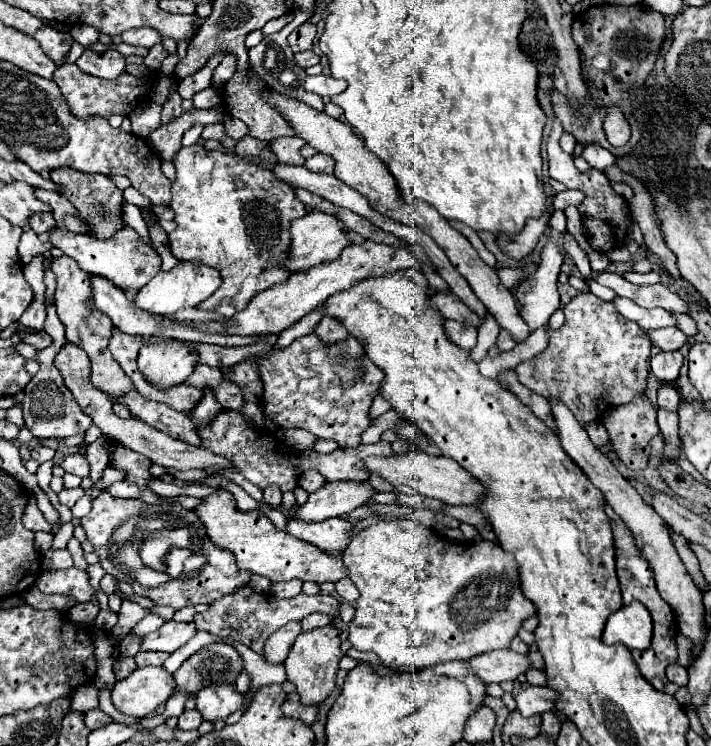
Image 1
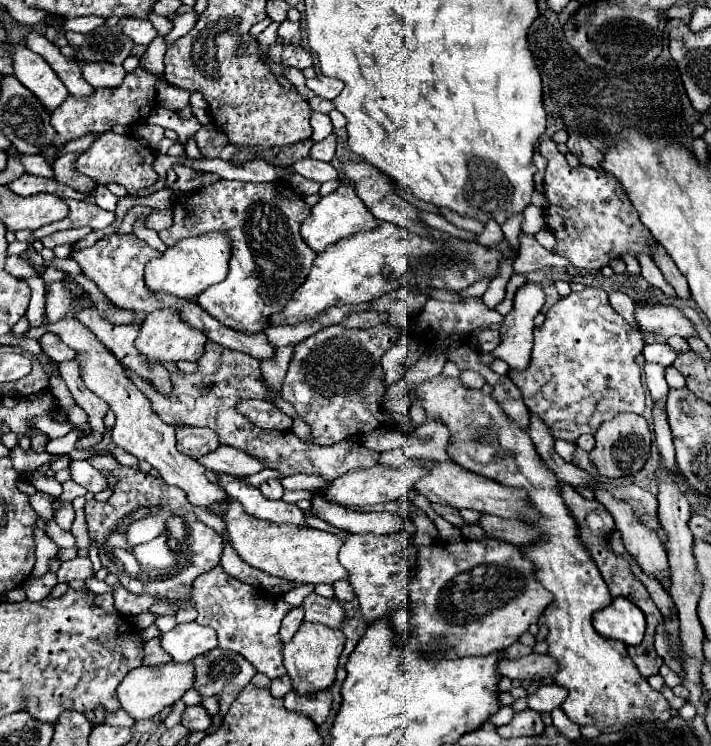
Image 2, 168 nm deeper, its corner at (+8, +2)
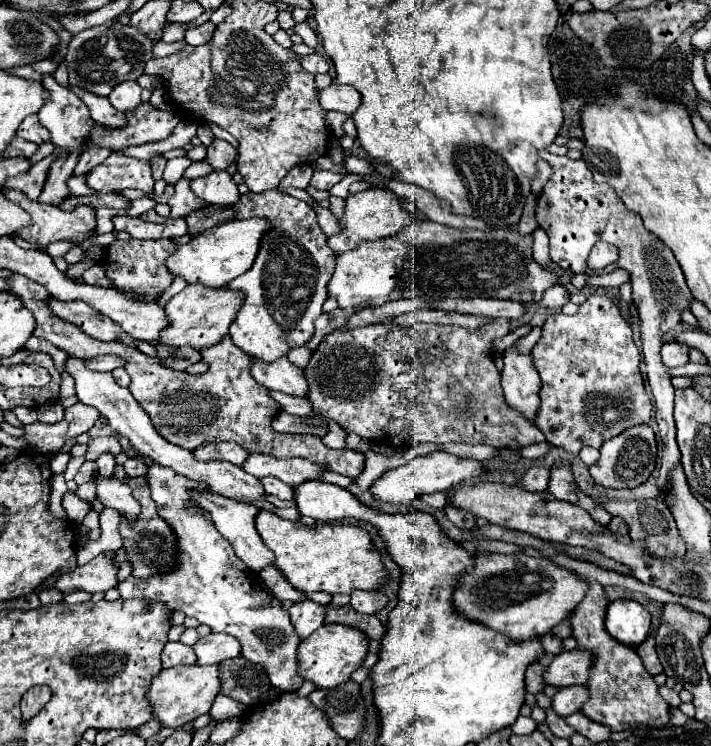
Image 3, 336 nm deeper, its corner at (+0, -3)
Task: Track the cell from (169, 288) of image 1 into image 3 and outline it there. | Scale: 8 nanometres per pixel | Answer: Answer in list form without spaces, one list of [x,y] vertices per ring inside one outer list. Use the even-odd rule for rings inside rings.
[[[246,218],[246,220],[224,222],[222,226],[204,230],[202,234],[194,236],[188,244],[178,246],[176,252],[168,258],[168,270],[174,276],[186,278],[188,284],[204,284],[210,288],[226,286],[254,264],[256,254],[260,250],[262,236],[268,230],[272,230],[272,222],[268,222],[266,218]]]

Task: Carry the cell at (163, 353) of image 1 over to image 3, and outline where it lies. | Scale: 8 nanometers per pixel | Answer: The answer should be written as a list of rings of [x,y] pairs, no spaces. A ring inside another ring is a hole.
[[[188,284],[180,294],[176,294],[168,304],[166,304],[166,316],[170,320],[170,326],[164,330],[160,336],[160,342],[172,344],[172,346],[194,346],[198,350],[214,346],[228,334],[228,328],[232,320],[236,318],[240,306],[244,302],[244,294],[232,290],[230,286],[220,286],[220,288],[208,288],[208,286],[198,286],[198,284]]]

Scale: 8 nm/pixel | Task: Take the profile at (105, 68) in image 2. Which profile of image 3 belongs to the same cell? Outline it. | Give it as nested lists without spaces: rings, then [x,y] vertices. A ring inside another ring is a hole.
[[[124,82],[124,86],[116,86],[116,90],[112,90],[108,100],[118,112],[132,112],[142,104],[142,88],[138,82]]]

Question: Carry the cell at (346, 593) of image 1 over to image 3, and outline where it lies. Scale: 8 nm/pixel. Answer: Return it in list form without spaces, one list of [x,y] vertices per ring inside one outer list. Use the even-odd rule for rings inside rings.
[[[360,590],[352,592],[350,606],[358,614],[376,614],[382,608],[386,608],[386,604],[388,604],[388,596],[384,592],[360,592]]]

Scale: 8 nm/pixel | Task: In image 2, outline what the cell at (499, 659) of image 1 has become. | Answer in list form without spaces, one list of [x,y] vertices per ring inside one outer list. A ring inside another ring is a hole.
[[[530,653],[526,657],[518,657],[518,659],[508,659],[502,657],[496,665],[496,671],[502,677],[508,679],[548,679],[554,671],[556,671],[556,661],[550,655],[538,655],[538,653]]]

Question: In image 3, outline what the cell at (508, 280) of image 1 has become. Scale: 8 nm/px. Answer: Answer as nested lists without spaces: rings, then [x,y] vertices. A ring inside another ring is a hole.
[[[536,228],[534,232],[532,232],[532,236],[534,236],[534,258],[536,258],[536,262],[540,264],[540,266],[544,266],[544,268],[548,268],[548,264],[550,264],[550,254],[548,254],[548,236],[546,236],[546,232],[542,230],[542,228]]]

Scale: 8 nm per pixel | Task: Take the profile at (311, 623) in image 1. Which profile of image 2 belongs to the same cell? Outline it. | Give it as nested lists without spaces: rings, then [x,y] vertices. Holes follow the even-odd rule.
[[[310,593],[304,603],[304,621],[322,623],[326,627],[340,627],[344,621],[344,611],[336,599],[326,599],[316,593]]]

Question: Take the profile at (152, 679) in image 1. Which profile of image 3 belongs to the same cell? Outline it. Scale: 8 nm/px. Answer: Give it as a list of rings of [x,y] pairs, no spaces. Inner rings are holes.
[[[174,666],[168,670],[162,670],[148,692],[150,706],[154,710],[154,718],[160,720],[166,728],[178,728],[194,718],[208,714],[212,708],[214,698],[220,694],[220,678],[218,678],[218,666]]]

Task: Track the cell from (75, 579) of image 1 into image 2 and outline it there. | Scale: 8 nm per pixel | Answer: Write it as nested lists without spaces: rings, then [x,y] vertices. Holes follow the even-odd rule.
[[[88,557],[70,559],[60,565],[56,575],[58,575],[58,583],[68,583],[72,579],[88,579],[88,577],[92,577],[92,563]]]

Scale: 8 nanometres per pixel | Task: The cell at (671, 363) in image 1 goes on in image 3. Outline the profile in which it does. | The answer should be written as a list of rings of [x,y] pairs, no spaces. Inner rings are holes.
[[[668,342],[662,346],[662,362],[668,368],[684,366],[688,362],[688,354],[690,354],[690,346],[680,342]]]

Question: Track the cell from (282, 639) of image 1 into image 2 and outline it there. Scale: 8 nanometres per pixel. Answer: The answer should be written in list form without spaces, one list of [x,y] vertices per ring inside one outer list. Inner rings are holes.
[[[294,607],[282,619],[282,627],[280,627],[280,639],[282,639],[282,643],[288,643],[294,637],[294,633],[298,631],[298,627],[302,625],[302,617],[304,617],[304,611],[300,607]]]

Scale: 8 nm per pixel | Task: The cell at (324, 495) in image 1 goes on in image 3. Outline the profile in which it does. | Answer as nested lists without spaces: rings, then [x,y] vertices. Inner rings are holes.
[[[432,452],[432,454],[426,454],[426,456],[414,458],[406,466],[400,466],[400,468],[394,468],[394,470],[384,472],[370,486],[370,492],[376,494],[384,502],[396,502],[396,504],[400,504],[400,502],[414,500],[414,496],[418,496],[418,494],[444,492],[444,490],[448,490],[452,486],[458,486],[460,482],[474,480],[474,478],[478,478],[482,474],[486,474],[486,466],[480,460],[460,458],[460,456],[454,456],[454,454],[448,454],[448,452]]]

